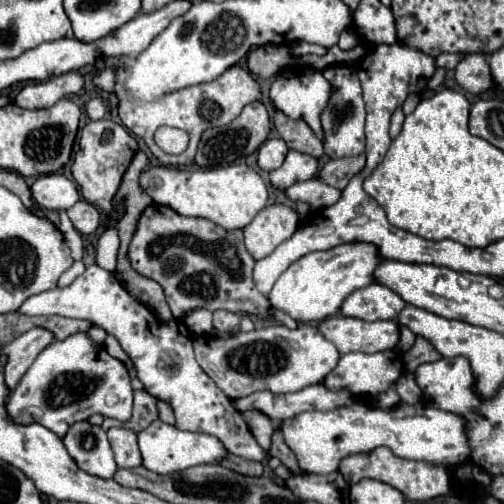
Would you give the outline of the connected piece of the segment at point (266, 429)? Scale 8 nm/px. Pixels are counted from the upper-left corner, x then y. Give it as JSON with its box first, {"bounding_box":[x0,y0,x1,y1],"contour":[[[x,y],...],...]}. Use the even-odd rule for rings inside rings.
{"bounding_box":[243,411,275,453],"contour":[[[247,411],[247,413],[243,413],[243,417],[245,417],[245,421],[247,421],[255,441],[259,441],[261,449],[269,453],[269,449],[271,449],[271,435],[275,433],[273,421],[269,417],[265,417],[263,413],[259,413],[259,411]]]}

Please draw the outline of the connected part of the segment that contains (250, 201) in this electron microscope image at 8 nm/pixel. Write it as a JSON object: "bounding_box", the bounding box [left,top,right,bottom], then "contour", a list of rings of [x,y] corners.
{"bounding_box":[139,163,267,231],"contour":[[[243,163],[219,165],[219,169],[171,169],[151,167],[139,177],[141,189],[159,205],[167,205],[185,217],[205,217],[229,231],[243,229],[267,205],[267,185],[257,171]]]}

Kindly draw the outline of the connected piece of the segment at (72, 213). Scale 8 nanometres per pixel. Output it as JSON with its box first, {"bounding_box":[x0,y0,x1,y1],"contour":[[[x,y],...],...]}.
{"bounding_box":[67,201,99,235],"contour":[[[77,201],[71,209],[67,209],[67,215],[73,227],[83,235],[91,235],[99,227],[99,211],[87,201]]]}

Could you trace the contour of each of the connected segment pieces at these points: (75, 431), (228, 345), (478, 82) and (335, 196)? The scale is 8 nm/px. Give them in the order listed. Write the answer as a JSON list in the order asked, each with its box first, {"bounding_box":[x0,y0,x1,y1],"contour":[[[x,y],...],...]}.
[{"bounding_box":[63,421,117,479],"contour":[[[87,421],[75,423],[67,431],[63,443],[79,469],[103,479],[115,475],[117,463],[113,457],[113,449],[107,441],[107,433],[101,427],[89,425]]]},{"bounding_box":[193,323,339,399],"contour":[[[271,323],[249,333],[237,333],[229,339],[203,335],[193,339],[193,347],[201,369],[229,399],[251,395],[257,389],[291,393],[315,383],[323,383],[327,373],[331,373],[339,361],[337,347],[327,341],[317,327],[303,323],[295,331],[287,329],[285,325]]]},{"bounding_box":[455,53,493,93],"contour":[[[467,53],[455,67],[455,79],[457,83],[469,91],[469,93],[483,93],[487,89],[493,89],[491,73],[487,67],[487,59],[481,53]]]},{"bounding_box":[285,179,341,209],"contour":[[[319,179],[295,183],[289,189],[285,189],[285,193],[293,201],[307,201],[311,205],[311,209],[325,209],[329,205],[335,205],[335,201],[339,201],[339,197],[341,197],[339,189],[327,185]]]}]

